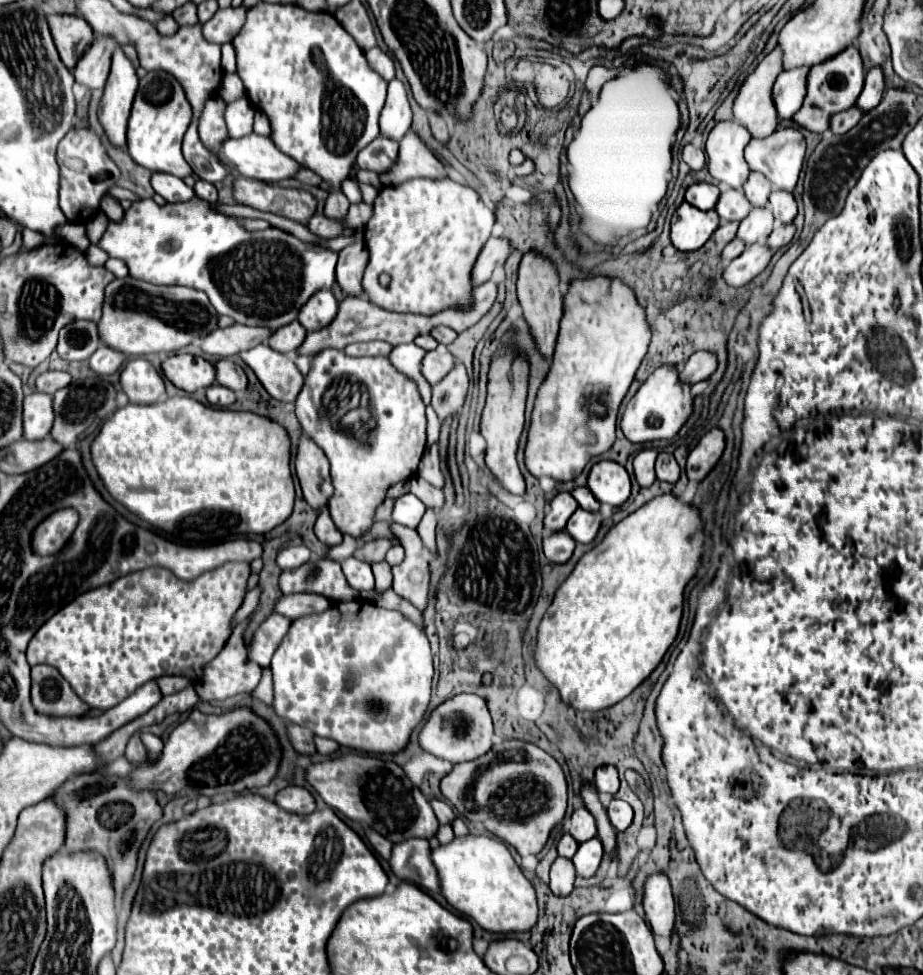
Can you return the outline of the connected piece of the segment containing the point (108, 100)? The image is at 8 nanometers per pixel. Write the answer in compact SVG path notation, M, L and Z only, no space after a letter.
M118 49L112 57L112 71L98 105L98 121L108 141L118 149L126 147L126 125L136 89L138 89L136 69L126 59L122 49Z

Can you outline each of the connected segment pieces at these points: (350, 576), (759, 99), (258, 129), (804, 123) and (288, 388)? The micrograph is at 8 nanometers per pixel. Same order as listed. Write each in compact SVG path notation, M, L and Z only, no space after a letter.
M348 557L342 563L342 571L352 589L356 589L356 591L372 591L374 589L374 575L372 575L372 569L368 563L354 561L352 557Z
M776 47L760 61L760 65L754 69L754 73L748 75L748 79L744 81L740 93L734 101L734 121L742 123L752 133L752 137L754 135L766 137L778 127L778 113L776 113L776 105L772 101L772 85L780 71L782 71L782 49Z
M256 110L254 116L253 132L258 133L258 135L270 135L270 123L266 119L266 115L260 110Z
M846 47L842 53L826 59L820 65L814 65L808 75L808 93L800 111L792 117L800 127L810 129L814 133L824 133L830 129L830 117L846 107L852 107L864 85L864 67L856 47Z
M258 345L242 351L240 357L252 367L264 389L278 401L294 403L304 385L304 375L298 371L292 357L282 355L268 345Z

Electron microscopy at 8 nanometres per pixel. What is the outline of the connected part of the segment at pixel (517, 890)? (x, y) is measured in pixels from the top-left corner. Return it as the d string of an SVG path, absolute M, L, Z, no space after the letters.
M486 835L458 837L448 845L432 849L432 861L438 869L446 901L462 915L474 919L482 929L492 933L518 933L530 931L536 925L536 891L500 839Z

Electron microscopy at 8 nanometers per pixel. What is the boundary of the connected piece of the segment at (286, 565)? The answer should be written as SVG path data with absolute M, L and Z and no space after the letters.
M288 545L278 553L280 569L294 569L310 559L310 549L306 545Z

